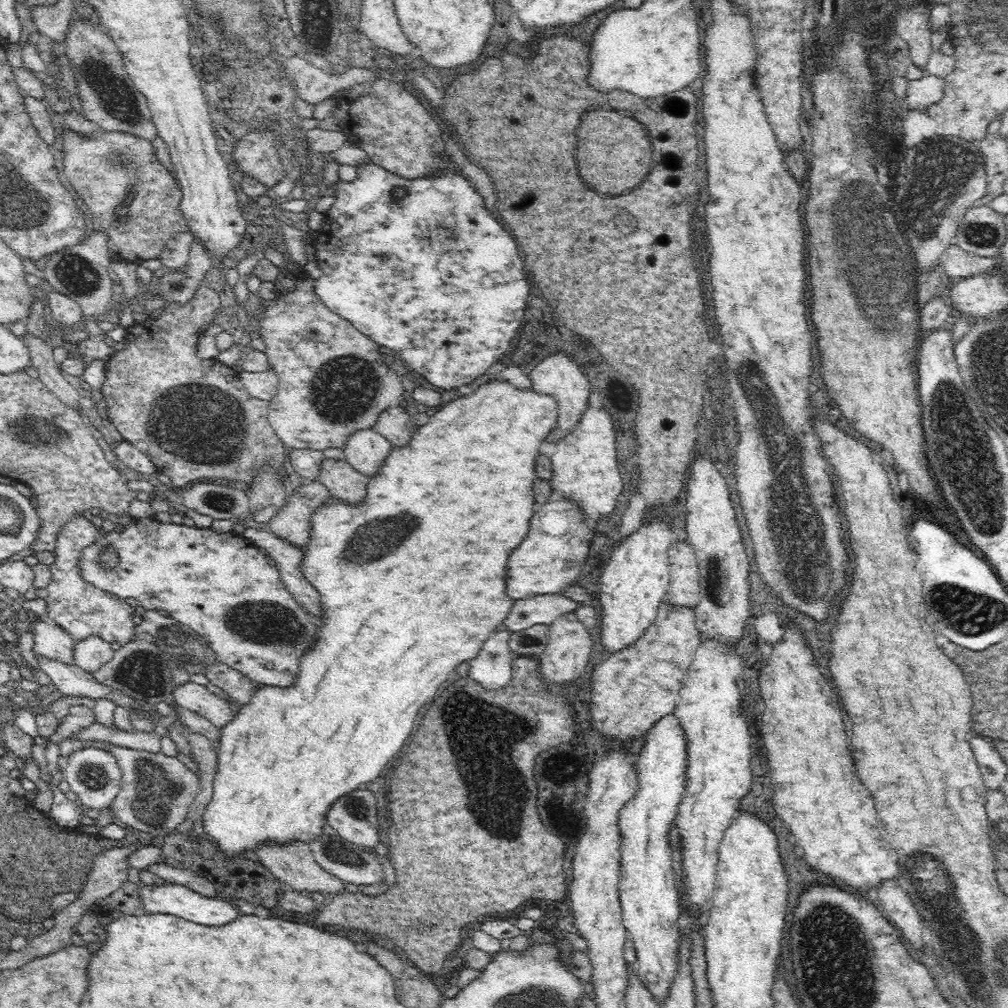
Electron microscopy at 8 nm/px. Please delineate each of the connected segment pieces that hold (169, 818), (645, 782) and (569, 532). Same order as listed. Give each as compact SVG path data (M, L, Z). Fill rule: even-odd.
M117 747L112 753L122 772L120 792L110 806L116 818L136 830L150 832L159 841L167 834L176 832L185 822L194 797L198 794L198 774L175 757L166 756L164 752L153 754Z
M673 714L654 724L645 734L645 744L636 756L638 790L621 808L619 816L622 919L636 948L637 961L632 966L658 1001L666 999L678 971L681 902L669 834L670 828L676 827L679 804L686 788L686 744L685 731Z
M556 498L548 501L538 514L532 516L526 540L510 554L506 574L510 596L514 596L517 601L543 594L560 595L580 574L582 564L588 556L590 540L592 529L578 505L568 499Z

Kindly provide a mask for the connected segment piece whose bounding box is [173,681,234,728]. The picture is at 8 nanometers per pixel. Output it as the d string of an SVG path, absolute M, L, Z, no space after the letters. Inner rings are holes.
M188 682L178 685L173 699L176 704L205 716L217 727L223 727L234 717L229 702L209 692L204 686Z

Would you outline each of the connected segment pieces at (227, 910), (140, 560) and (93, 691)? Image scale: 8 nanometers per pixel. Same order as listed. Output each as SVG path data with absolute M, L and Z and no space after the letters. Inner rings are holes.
M165 883L163 885L141 885L138 888L138 896L141 900L142 912L146 914L167 914L192 920L196 924L204 926L222 926L230 920L238 918L238 908L234 908L230 902L224 902L222 896L208 897L194 892L187 886Z
M133 517L128 524L103 531L99 538L82 550L78 571L86 582L101 591L112 592L126 600L138 600L142 610L168 612L173 620L189 627L200 636L215 653L217 661L241 672L260 686L290 687L296 683L299 664L308 648L314 644L316 626L310 622L310 614L299 605L282 583L280 572L270 566L270 560L258 552L258 546L234 532L219 533L211 528L199 528L176 523L162 523L154 518ZM114 550L118 556L118 568L108 570L100 566L100 552Z
M36 655L36 658L38 667L58 687L60 696L89 697L94 701L106 698L118 703L118 706L126 706L130 709L137 705L134 698L124 695L117 689L99 684L92 673L84 671L74 663L68 664L40 655Z

